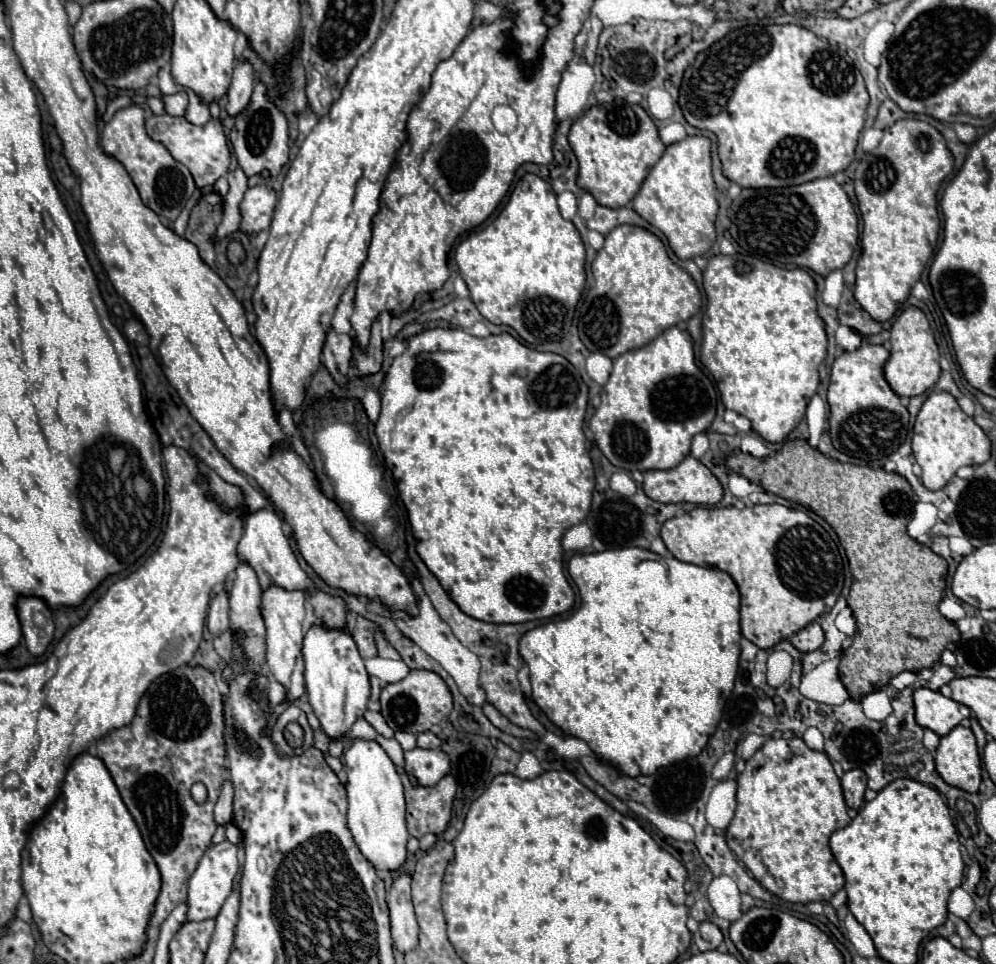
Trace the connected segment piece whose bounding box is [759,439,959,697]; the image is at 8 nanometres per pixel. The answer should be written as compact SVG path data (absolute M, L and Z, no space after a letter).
M803 439L787 441L781 451L765 457L761 465L763 475L759 483L765 491L771 491L773 495L815 511L835 529L841 545L845 547L851 575L855 577L851 593L847 597L847 605L851 607L857 621L857 633L853 635L851 647L845 649L841 655L839 677L851 697L853 689L857 697L865 697L867 693L881 689L901 671L917 673L921 669L929 669L935 661L941 659L941 653L945 649L955 649L959 641L959 629L955 627L955 623L947 621L937 609L945 591L947 561L907 535L905 527L909 523L911 509L915 507L917 497L901 475L887 473L883 469L871 469L867 465L861 467L833 461L821 455L817 449L809 447Z

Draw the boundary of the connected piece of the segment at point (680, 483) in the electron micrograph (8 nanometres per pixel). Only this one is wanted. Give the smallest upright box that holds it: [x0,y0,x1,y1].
[643,455,723,505]

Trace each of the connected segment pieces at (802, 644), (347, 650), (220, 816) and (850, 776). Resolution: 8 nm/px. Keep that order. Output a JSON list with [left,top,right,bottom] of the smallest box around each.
[[787,621,823,653],[303,623,371,739],[215,783,233,827],[841,769,867,809]]

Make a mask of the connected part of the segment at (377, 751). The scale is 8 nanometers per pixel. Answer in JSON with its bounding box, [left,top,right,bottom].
[345,739,407,871]

